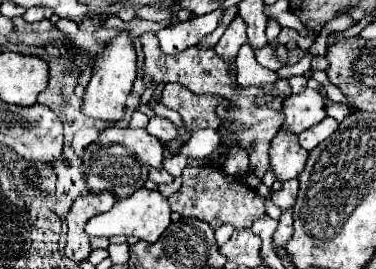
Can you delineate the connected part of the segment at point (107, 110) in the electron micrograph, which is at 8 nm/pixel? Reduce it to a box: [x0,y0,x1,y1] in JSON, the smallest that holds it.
[82,31,136,121]

